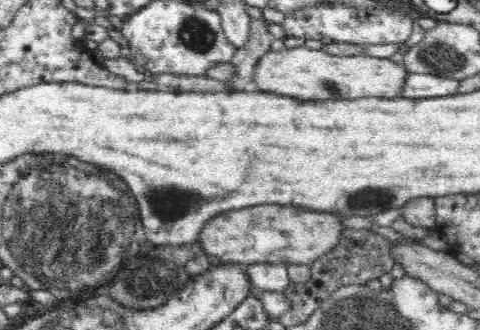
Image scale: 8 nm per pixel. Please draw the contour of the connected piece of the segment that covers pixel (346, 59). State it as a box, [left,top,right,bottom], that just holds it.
[251,46,407,100]

